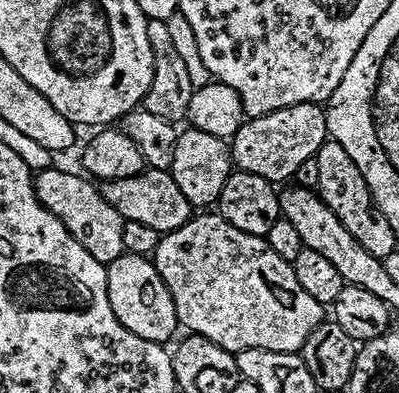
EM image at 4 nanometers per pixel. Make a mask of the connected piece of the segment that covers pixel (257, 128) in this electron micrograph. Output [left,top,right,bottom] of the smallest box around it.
[229,102,328,184]

